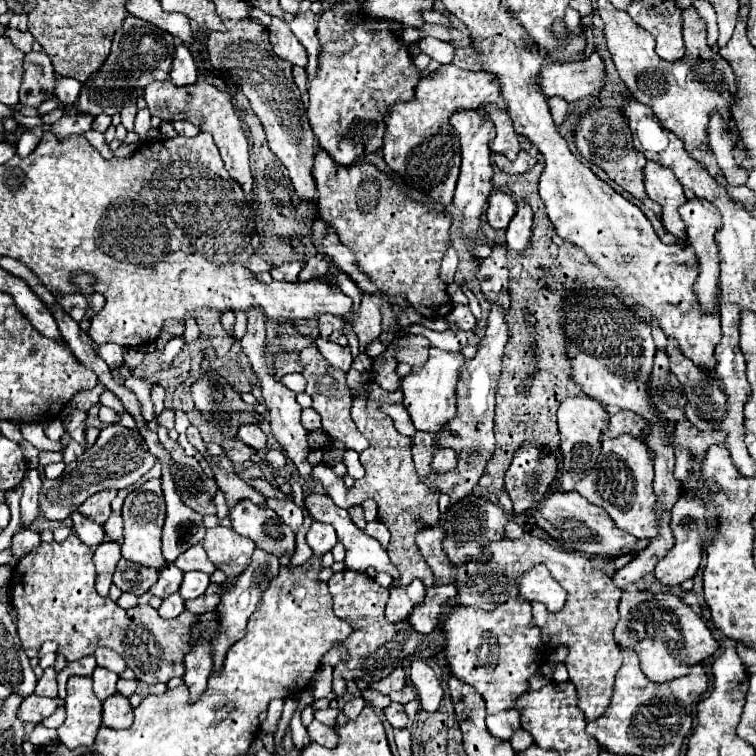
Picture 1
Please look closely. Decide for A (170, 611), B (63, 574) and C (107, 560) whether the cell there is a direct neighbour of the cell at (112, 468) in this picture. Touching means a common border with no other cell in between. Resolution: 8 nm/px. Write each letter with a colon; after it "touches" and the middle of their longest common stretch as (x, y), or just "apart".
A: apart
B: apart
C: apart

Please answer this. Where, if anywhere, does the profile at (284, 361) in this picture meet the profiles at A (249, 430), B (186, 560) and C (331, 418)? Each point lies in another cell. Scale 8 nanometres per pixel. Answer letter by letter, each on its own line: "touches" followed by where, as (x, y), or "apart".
A: apart
B: apart
C: touches (301, 362)

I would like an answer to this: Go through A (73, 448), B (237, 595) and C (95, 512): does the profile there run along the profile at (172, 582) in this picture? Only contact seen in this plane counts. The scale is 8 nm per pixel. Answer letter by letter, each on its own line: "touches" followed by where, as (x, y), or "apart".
A: apart
B: apart
C: apart

